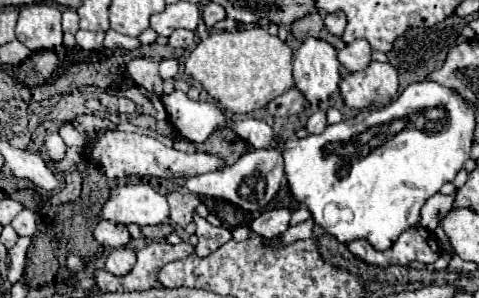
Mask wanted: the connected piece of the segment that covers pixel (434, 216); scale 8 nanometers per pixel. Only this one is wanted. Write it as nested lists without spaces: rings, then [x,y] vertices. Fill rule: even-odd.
[[[440,193],[430,197],[430,201],[426,201],[426,205],[422,207],[420,225],[428,231],[434,231],[440,225],[442,217],[452,209],[452,199],[454,195],[440,195]]]

